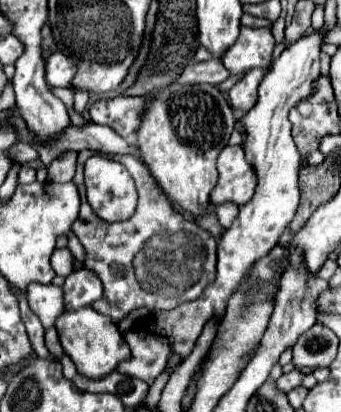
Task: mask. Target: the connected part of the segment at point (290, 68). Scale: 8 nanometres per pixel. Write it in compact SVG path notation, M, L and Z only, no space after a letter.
M321 32L311 36L303 36L293 48L287 48L273 64L269 74L259 84L259 100L257 104L241 116L239 124L247 132L247 142L243 144L247 162L253 166L257 176L255 196L239 206L239 214L233 220L231 228L227 228L217 246L217 278L209 284L203 294L191 302L179 304L173 310L153 310L147 324L139 324L127 332L123 332L125 342L131 348L131 358L123 360L117 366L117 372L127 374L131 378L139 378L150 386L159 374L163 374L169 356L175 352L185 360L197 344L197 338L203 332L203 326L215 318L221 320L225 316L227 300L233 296L235 288L243 280L243 276L251 270L251 266L267 256L267 252L277 246L281 234L287 230L289 222L293 220L297 206L299 206L299 166L301 156L291 138L289 130L289 110L313 94L313 84L321 76L319 68L319 54L321 54Z

